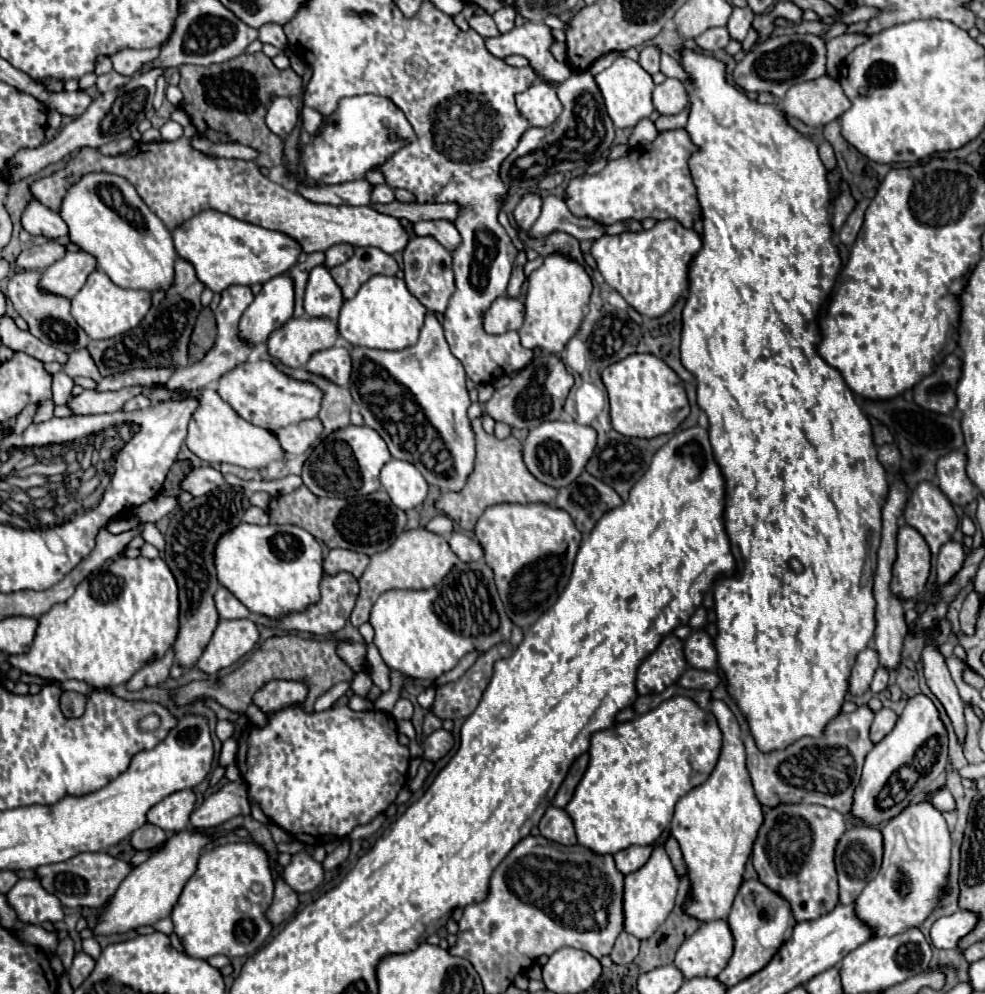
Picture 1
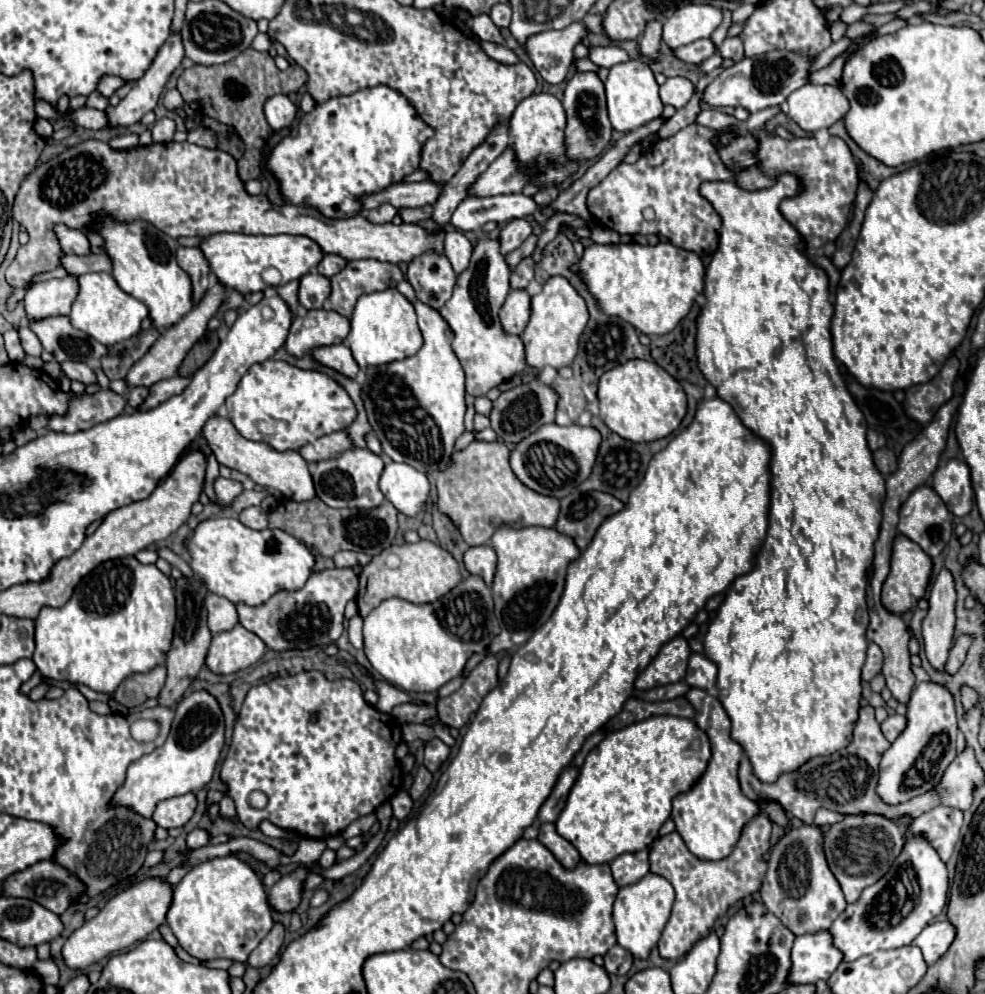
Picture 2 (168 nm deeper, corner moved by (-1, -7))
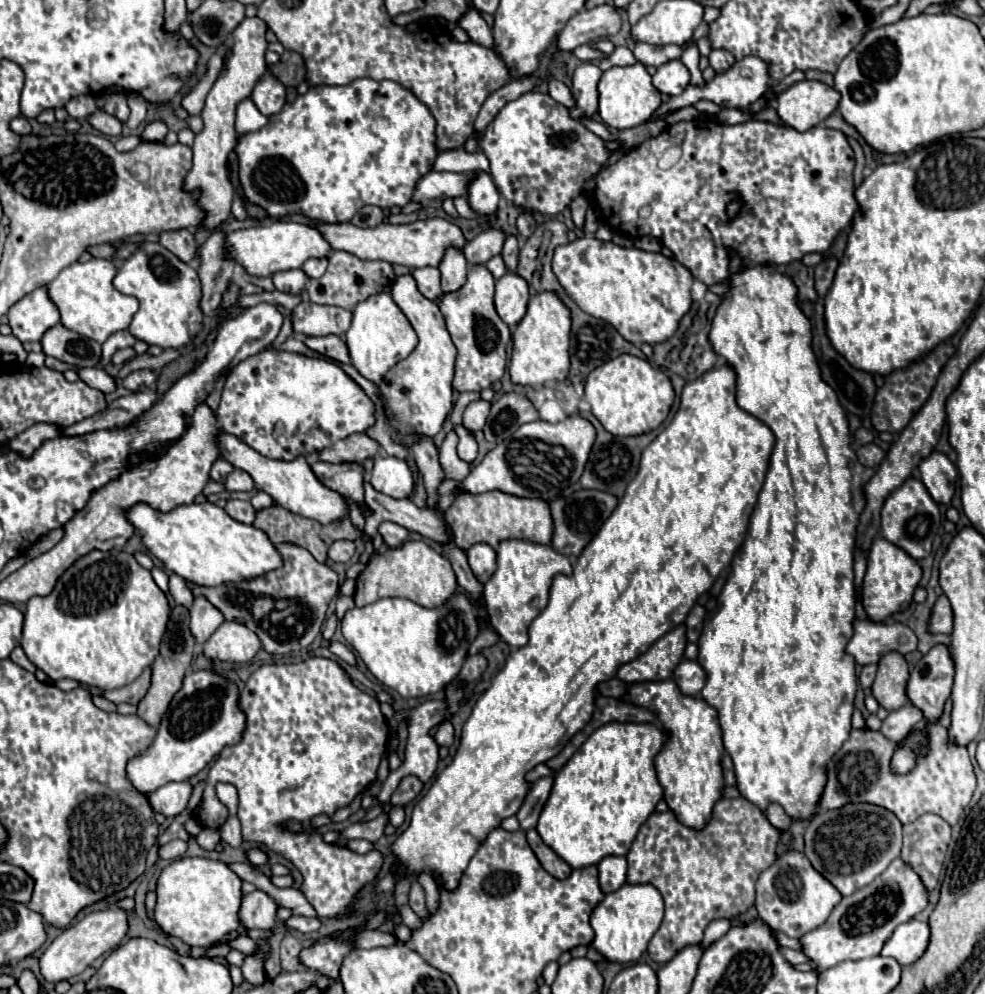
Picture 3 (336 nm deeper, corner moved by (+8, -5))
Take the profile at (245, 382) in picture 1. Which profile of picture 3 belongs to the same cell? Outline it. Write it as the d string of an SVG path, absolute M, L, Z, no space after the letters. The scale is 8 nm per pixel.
M263 350L239 362L225 382L217 408L217 422L223 432L237 436L241 442L273 460L295 460L299 456L317 456L335 442L365 432L375 424L375 404L363 388L349 378L337 362L327 358L309 358L285 350Z

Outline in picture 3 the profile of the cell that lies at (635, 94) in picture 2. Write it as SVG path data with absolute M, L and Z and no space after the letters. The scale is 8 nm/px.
M643 64L625 66L625 68L609 68L603 72L599 82L599 116L601 120L615 128L625 130L647 122L657 108L661 106L661 92L651 84L651 76Z

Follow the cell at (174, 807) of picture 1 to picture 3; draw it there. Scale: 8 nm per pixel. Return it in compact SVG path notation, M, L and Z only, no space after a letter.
M189 780L169 782L161 788L157 788L149 796L149 802L155 812L161 812L165 816L177 816L187 808L191 792L193 792L193 786L189 784Z

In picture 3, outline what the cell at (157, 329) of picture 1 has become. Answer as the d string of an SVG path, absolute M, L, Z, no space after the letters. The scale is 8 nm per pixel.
M189 228L161 232L159 244L165 246L169 252L173 252L183 262L193 262L193 256L197 252L197 242L195 242L193 230L189 230Z

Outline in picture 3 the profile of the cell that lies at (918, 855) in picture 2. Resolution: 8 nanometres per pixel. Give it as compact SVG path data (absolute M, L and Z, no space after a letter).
M897 858L869 886L859 888L851 896L843 896L825 924L803 934L799 938L801 952L809 958L809 962L815 964L815 972L823 972L843 960L877 956L881 952L881 944L885 944L893 930L927 906L927 898L929 896L921 884L921 878L901 858Z

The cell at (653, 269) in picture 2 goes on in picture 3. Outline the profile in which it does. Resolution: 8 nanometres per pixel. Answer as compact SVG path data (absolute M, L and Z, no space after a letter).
M591 234L565 246L557 246L553 254L553 272L567 296L573 298L583 312L609 322L631 344L659 344L669 340L675 334L681 318L691 308L693 276L677 260L637 248L621 248L613 242L597 240Z

